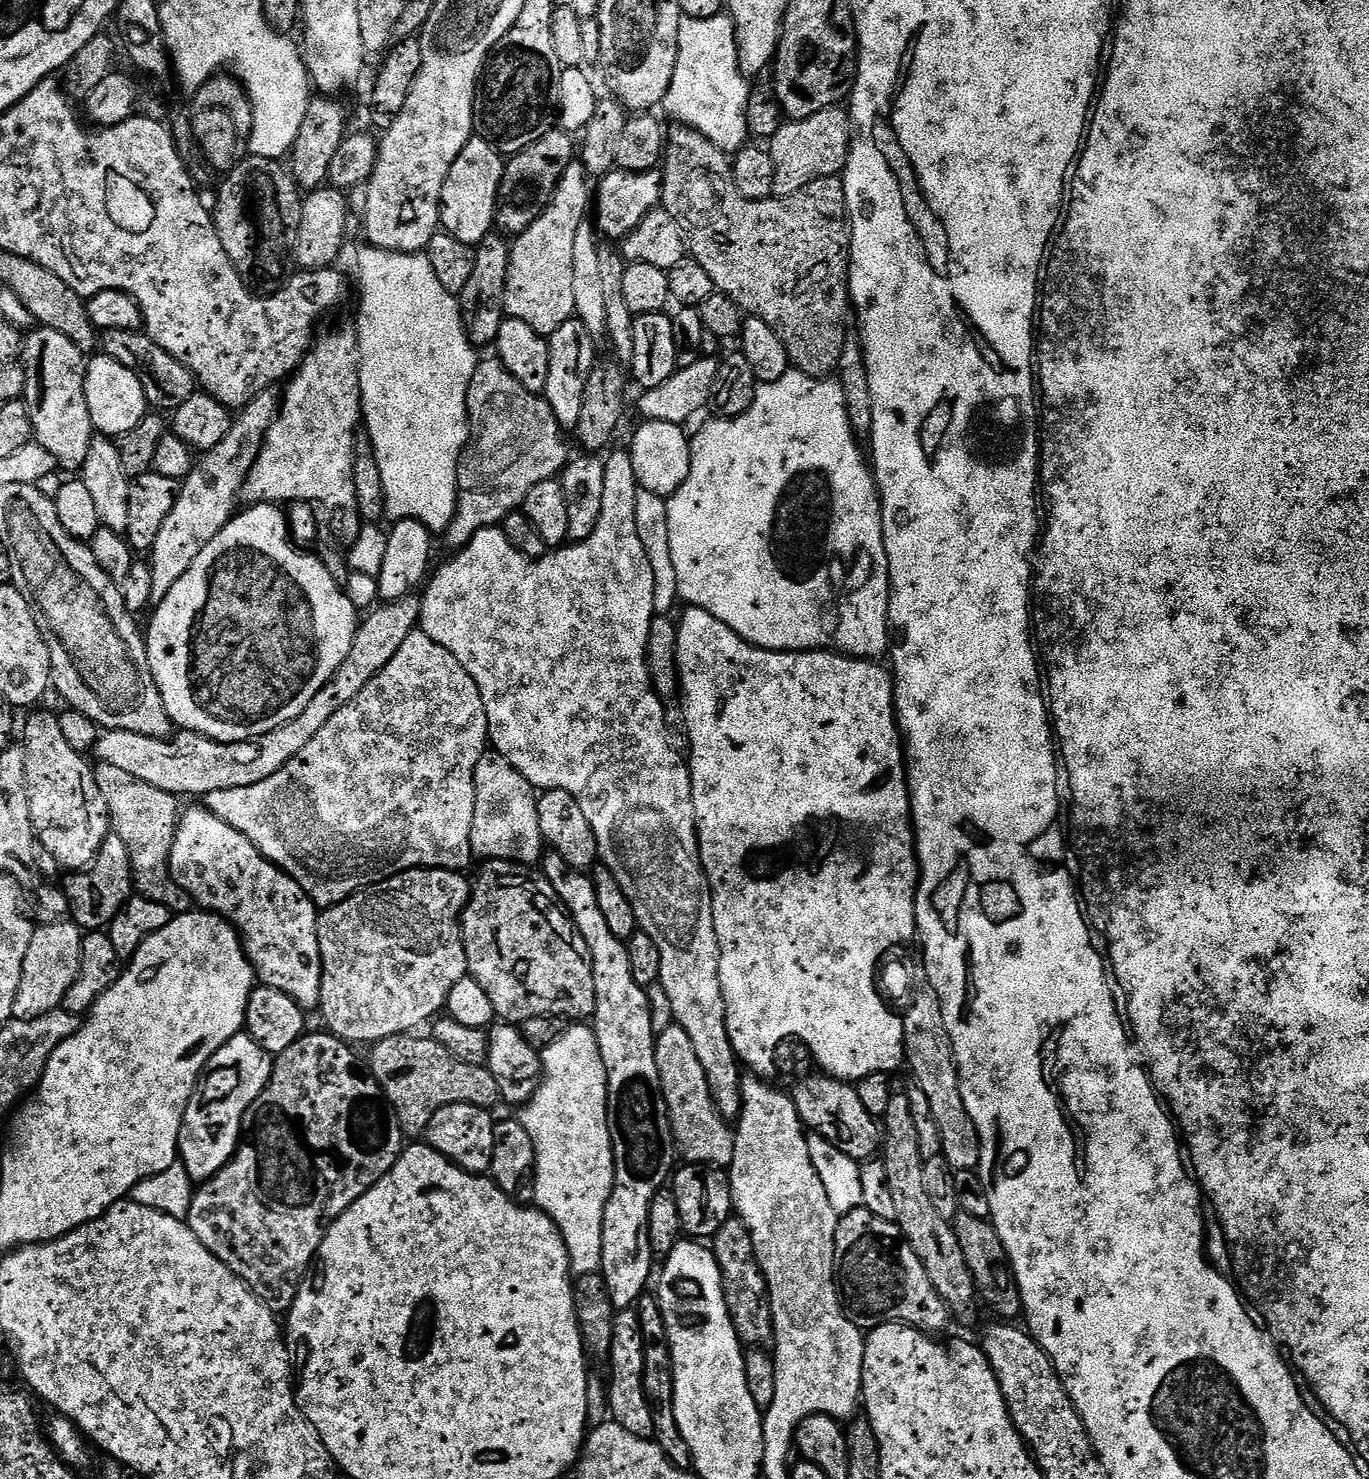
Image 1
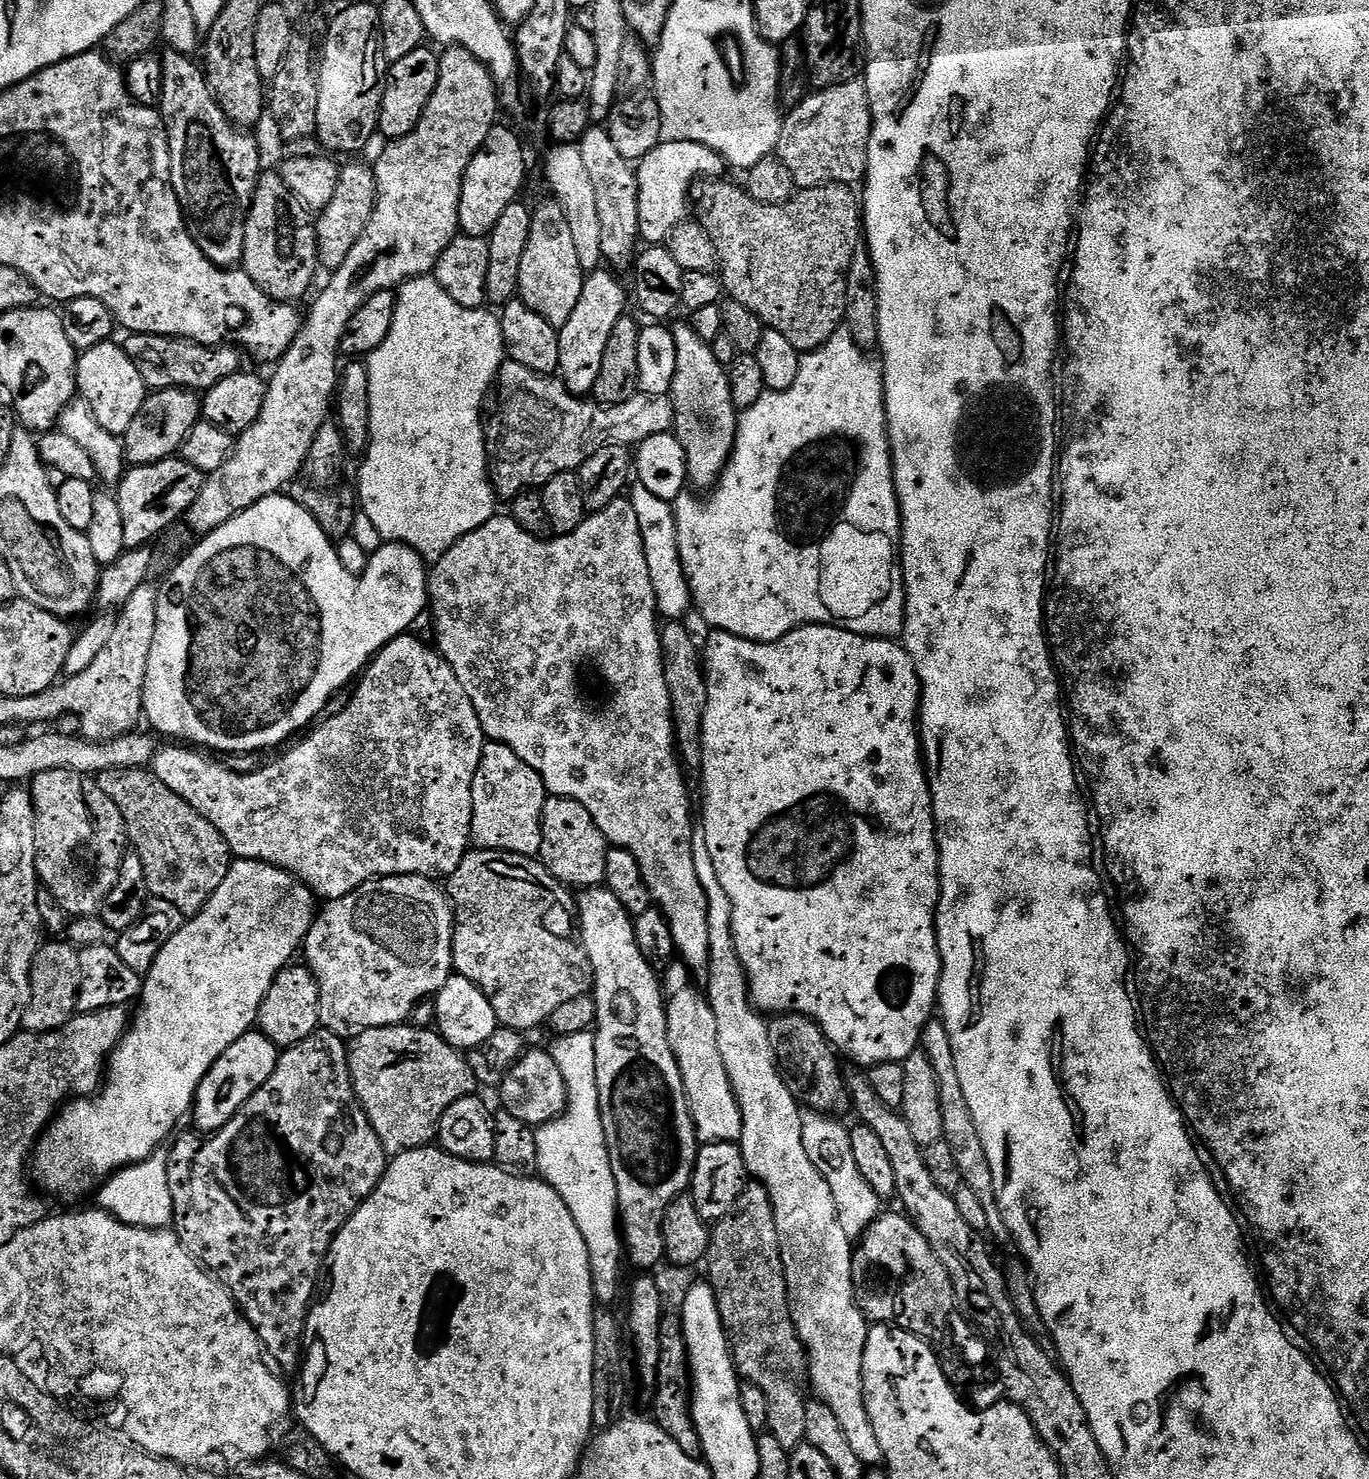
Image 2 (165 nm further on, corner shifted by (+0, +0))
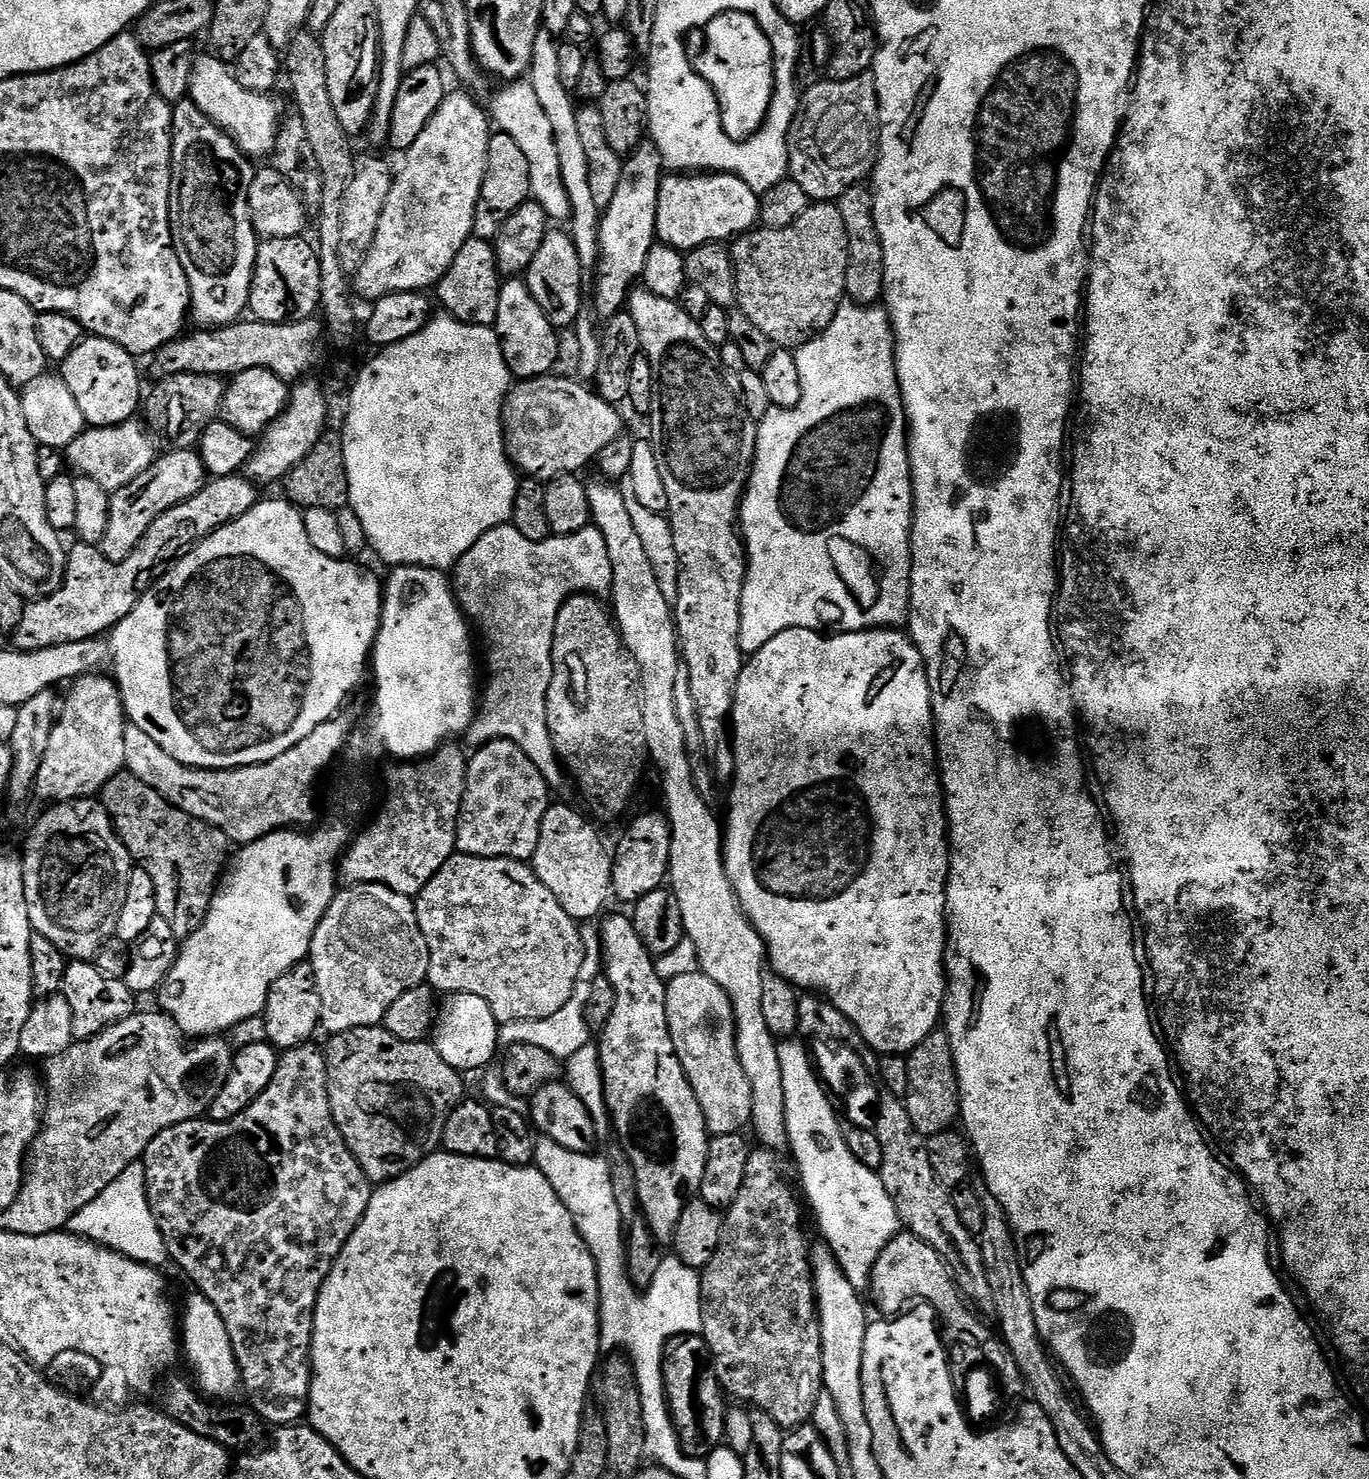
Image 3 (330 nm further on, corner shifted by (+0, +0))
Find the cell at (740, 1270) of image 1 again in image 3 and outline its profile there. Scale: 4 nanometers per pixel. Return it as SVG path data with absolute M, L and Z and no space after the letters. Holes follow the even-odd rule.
M763 1146L757 1149L749 1151L742 1190L726 1209L722 1242L718 1242L714 1258L700 1272L702 1335L712 1357L712 1369L725 1393L736 1402L770 1414L780 1428L791 1430L811 1421L814 1402L824 1388L820 1316L816 1313L816 1285L812 1282L801 1197L784 1181L784 1168L776 1157L779 1155Z

